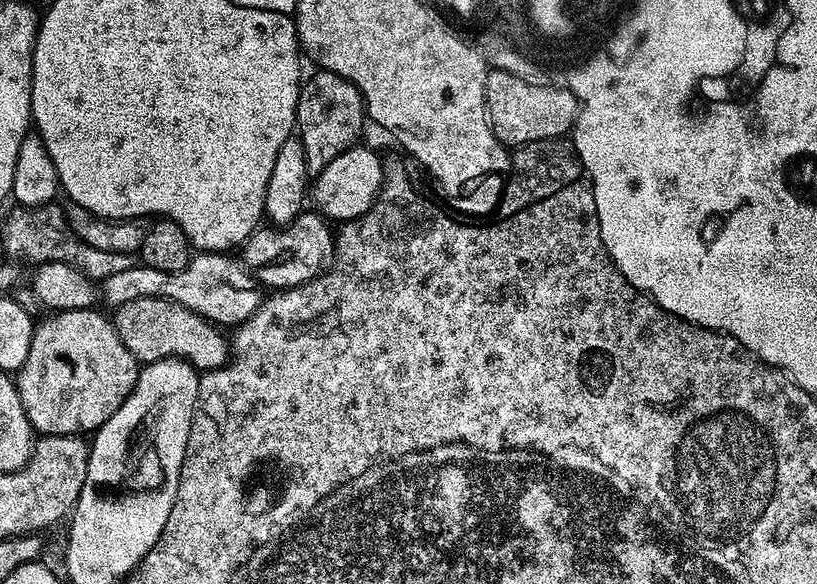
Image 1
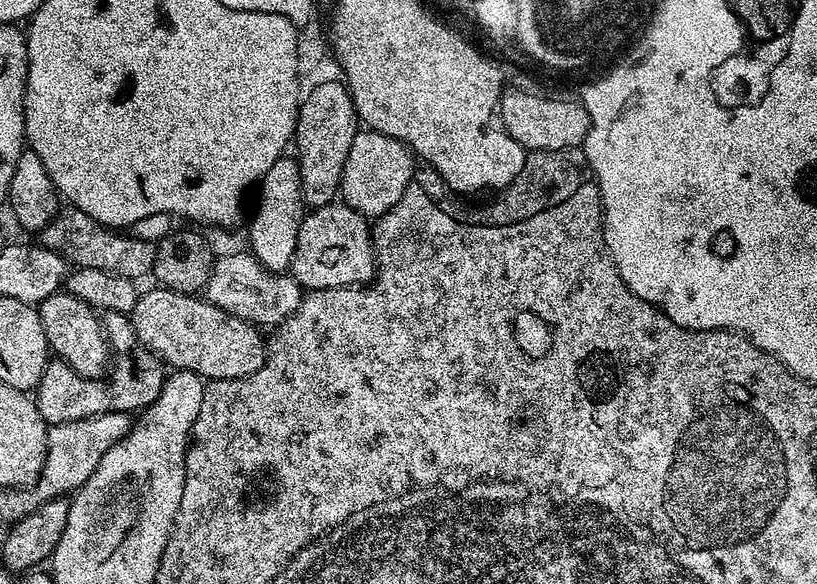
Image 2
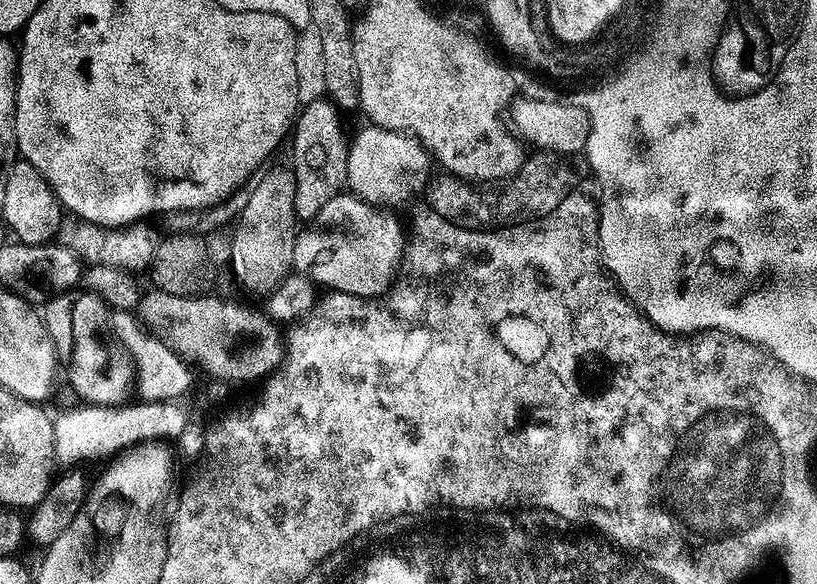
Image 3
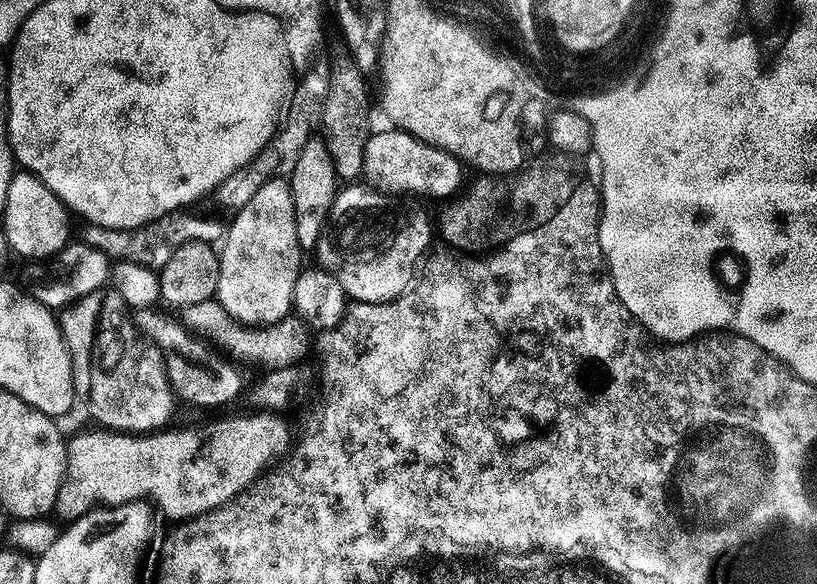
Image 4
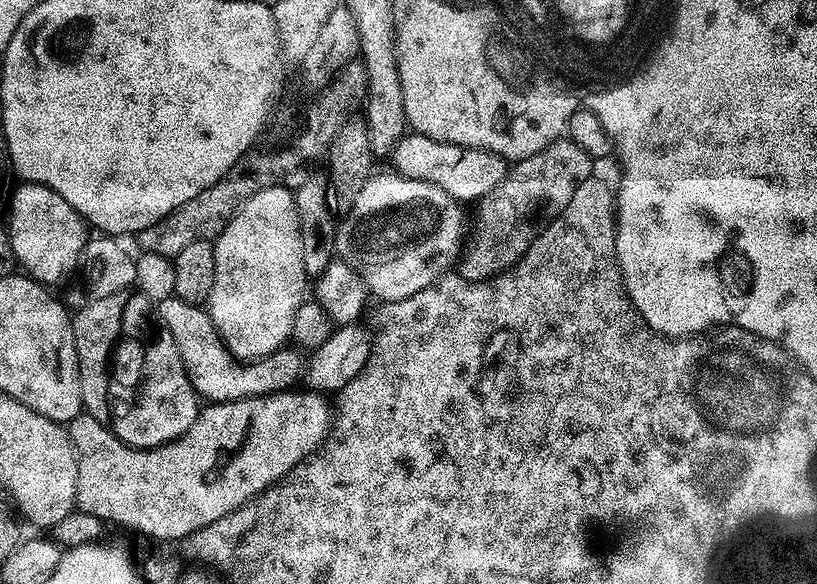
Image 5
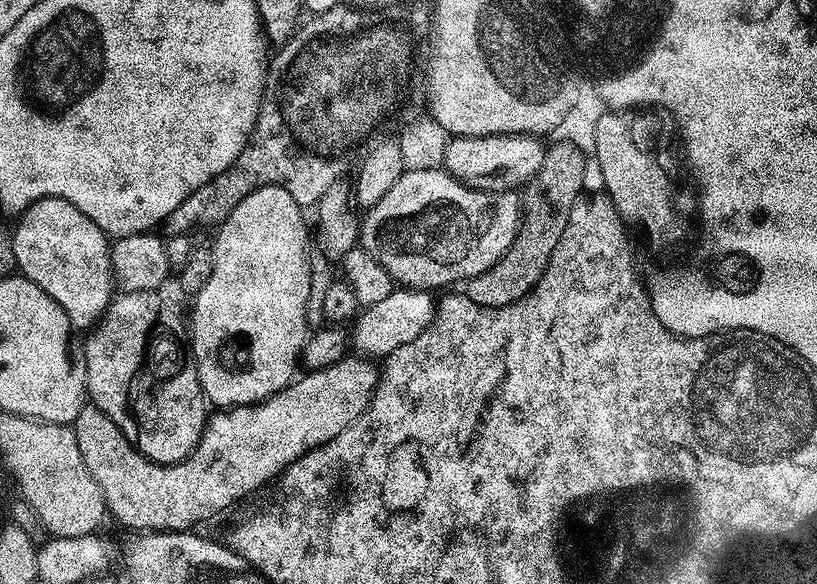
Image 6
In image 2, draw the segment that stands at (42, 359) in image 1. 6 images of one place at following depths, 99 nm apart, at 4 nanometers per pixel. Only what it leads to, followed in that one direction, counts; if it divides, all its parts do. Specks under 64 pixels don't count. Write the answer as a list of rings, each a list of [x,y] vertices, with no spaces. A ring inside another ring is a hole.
[[[106,312],[102,316],[102,327],[114,353],[106,378],[87,380],[60,358],[49,359],[48,365],[44,367],[42,378],[34,389],[34,399],[45,424],[51,426],[74,422],[107,412],[136,414],[158,398],[166,379],[165,365],[138,342],[131,319],[122,312]]]

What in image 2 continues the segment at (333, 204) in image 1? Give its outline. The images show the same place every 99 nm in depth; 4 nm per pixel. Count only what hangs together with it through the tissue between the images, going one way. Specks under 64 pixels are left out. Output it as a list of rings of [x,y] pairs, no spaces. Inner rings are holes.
[[[357,131],[346,158],[346,166],[342,170],[339,199],[366,218],[386,215],[404,196],[409,184],[413,183],[412,160],[413,153],[402,141],[381,132]]]

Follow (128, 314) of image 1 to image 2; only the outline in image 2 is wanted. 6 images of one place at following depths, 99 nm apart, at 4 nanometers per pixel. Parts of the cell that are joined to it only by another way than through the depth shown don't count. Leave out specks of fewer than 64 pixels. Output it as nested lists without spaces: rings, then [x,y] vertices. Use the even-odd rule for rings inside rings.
[[[152,286],[149,292],[141,291],[137,295],[130,319],[138,342],[146,346],[146,350],[153,352],[169,369],[193,372],[205,381],[241,380],[257,372],[266,359],[266,340],[265,337],[260,337],[261,329],[257,325],[226,314],[226,310],[214,306],[207,298],[196,294]]]

